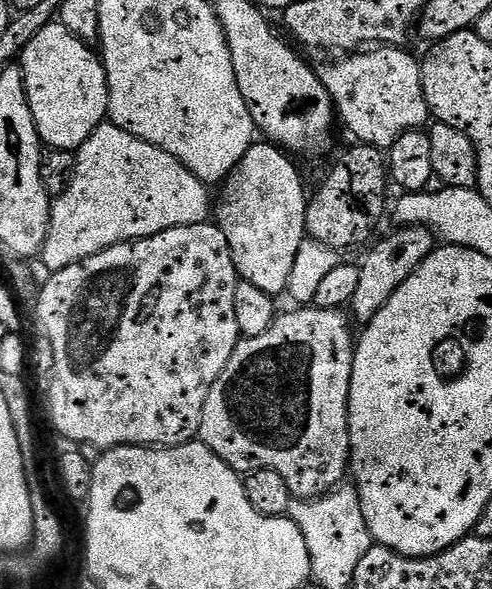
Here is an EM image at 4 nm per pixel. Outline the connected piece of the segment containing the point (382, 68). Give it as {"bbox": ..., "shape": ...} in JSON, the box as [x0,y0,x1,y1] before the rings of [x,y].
{"bbox":[324,44,431,152],"shape":[[[381,44],[364,52],[353,52],[348,56],[338,57],[341,59],[333,66],[333,78],[324,79],[340,121],[341,118],[345,121],[346,128],[357,137],[356,141],[360,145],[375,146],[382,152],[392,148],[395,140],[399,140],[399,136],[403,136],[409,130],[421,130],[431,118],[423,92],[421,62],[401,49],[405,48]]]}

